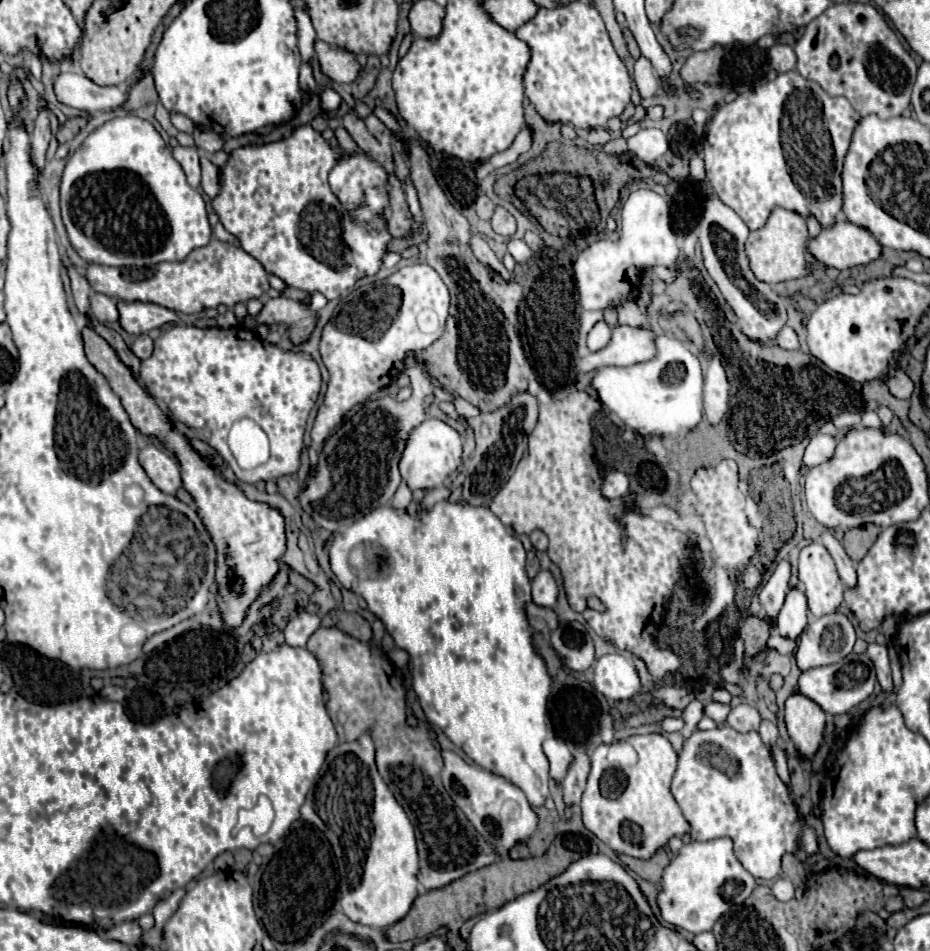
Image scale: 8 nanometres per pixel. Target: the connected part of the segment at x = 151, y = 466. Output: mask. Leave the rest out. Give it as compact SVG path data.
M146 444L140 450L140 464L152 484L160 488L164 494L176 494L176 490L182 486L180 478L180 466L158 446Z

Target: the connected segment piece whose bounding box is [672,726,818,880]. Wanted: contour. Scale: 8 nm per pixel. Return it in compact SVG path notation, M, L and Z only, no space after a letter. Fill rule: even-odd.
M728 726L706 732L694 732L678 756L678 770L672 780L672 794L682 808L684 818L692 826L692 840L714 840L728 836L734 842L734 854L742 866L756 878L770 880L780 874L780 858L786 852L796 852L798 846L812 856L818 854L818 842L812 828L806 828L796 810L794 798L788 794L784 782L776 774L770 748L760 740L758 732L740 734Z

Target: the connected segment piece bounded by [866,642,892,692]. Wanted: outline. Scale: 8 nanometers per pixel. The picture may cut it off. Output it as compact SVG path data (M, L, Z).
M868 644L866 648L866 656L872 660L874 668L876 668L876 676L878 682L882 686L884 692L892 692L892 678L890 678L890 660L888 660L888 650L882 644Z

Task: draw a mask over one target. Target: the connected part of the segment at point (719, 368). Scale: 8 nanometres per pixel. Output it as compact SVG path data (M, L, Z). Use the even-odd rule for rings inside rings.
M714 356L710 358L706 376L704 376L704 412L712 424L718 424L728 410L728 394L730 394L730 384L724 372L724 366L720 360Z

